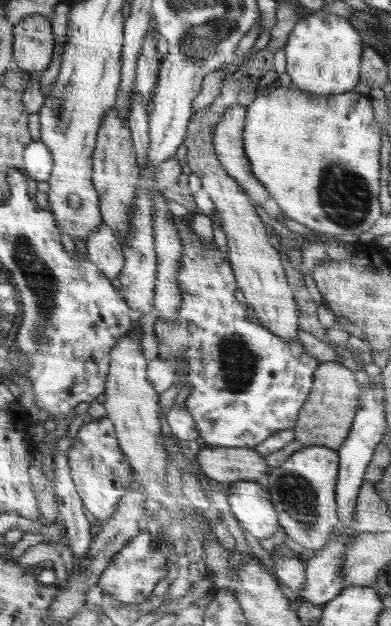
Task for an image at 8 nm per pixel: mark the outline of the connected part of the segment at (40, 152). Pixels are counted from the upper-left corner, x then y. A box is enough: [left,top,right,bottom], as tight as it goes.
[23,141,54,182]

